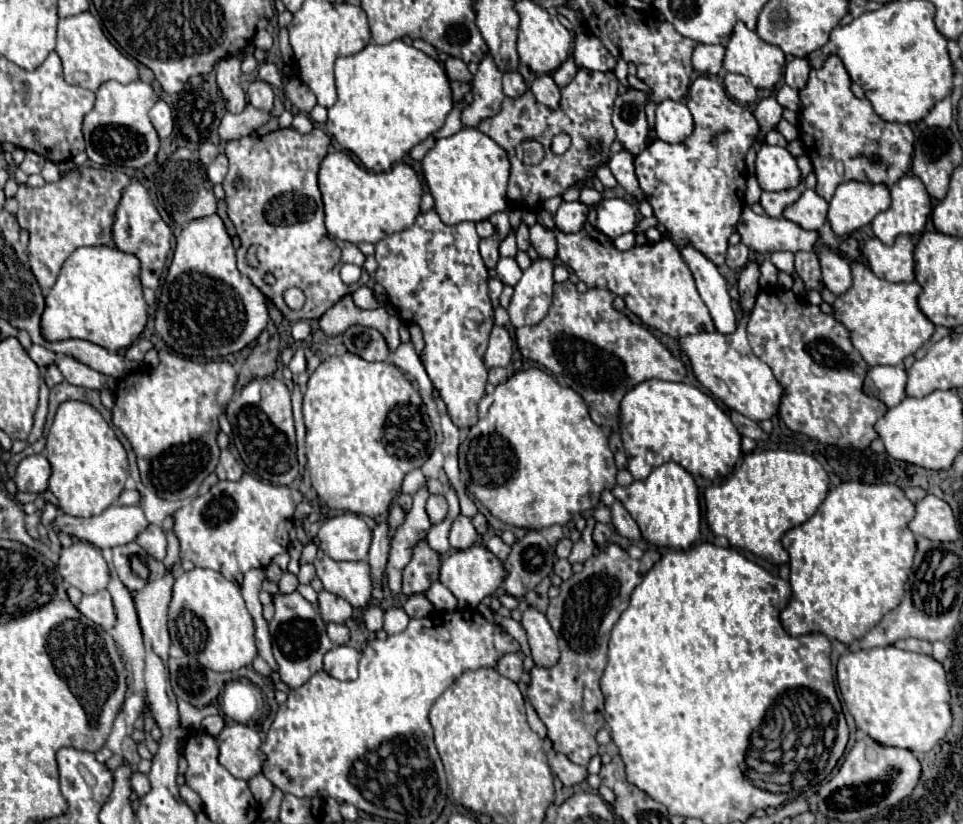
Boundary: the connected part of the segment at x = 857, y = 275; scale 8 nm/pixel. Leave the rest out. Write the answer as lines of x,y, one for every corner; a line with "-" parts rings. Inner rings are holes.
852,262
852,288
836,298
834,316
850,330
850,340
856,350
864,356
868,366
888,364
896,366
920,346
924,346
932,334
934,324
922,314
918,306
918,296
922,292
918,282
888,282
878,278
870,268

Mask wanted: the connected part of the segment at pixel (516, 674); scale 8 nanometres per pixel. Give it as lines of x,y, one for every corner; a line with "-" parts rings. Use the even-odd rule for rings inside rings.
506,654
504,658
500,658
496,670
514,682
520,682
520,676
524,672
522,670
522,658
518,654

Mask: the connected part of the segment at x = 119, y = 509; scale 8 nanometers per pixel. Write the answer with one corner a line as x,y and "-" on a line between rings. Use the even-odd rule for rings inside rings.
110,506
102,514
90,518
58,514
54,530
62,530
96,548
114,548
134,542
146,524
150,522
140,506

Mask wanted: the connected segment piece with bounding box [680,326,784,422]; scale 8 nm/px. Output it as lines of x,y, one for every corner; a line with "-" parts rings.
738,326
738,330
732,334
700,332
684,336
680,338
680,344
690,358
694,376
728,408
744,414
754,422
770,420
778,412
780,400
784,398
784,388
774,378
770,366
764,364
758,356
754,356
744,326

